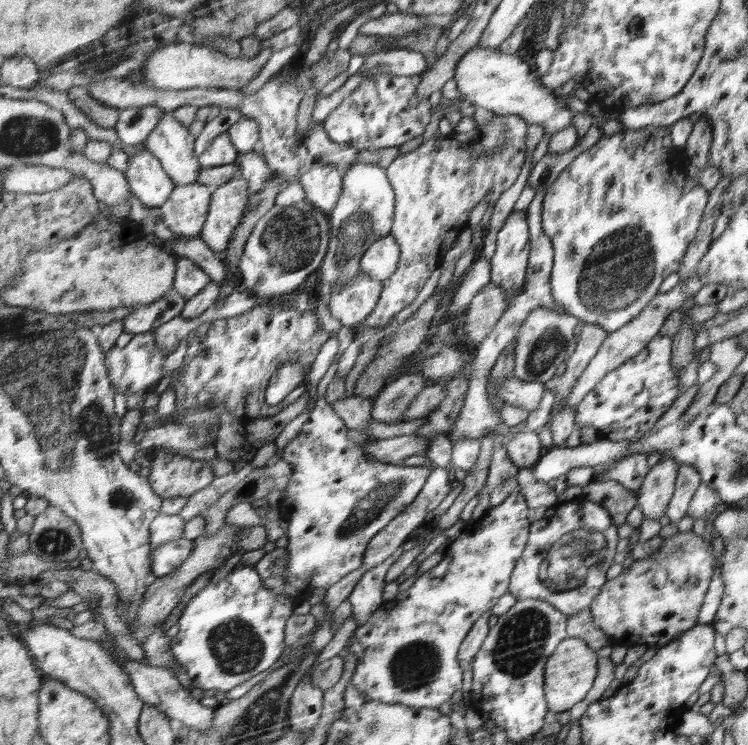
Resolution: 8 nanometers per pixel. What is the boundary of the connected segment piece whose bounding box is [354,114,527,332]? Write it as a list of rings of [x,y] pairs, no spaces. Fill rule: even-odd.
[[[495,114],[487,125],[477,124],[467,133],[452,132],[443,137],[438,136],[414,144],[405,151],[400,151],[398,157],[392,160],[387,169],[387,177],[391,184],[396,184],[395,200],[400,200],[400,204],[395,204],[396,232],[391,232],[401,248],[399,266],[391,278],[383,281],[383,292],[376,309],[370,313],[369,318],[355,326],[355,332],[372,326],[386,326],[386,322],[394,314],[410,306],[416,300],[422,286],[426,284],[426,280],[430,278],[430,274],[438,268],[442,256],[448,250],[452,250],[456,238],[468,226],[470,212],[474,210],[474,206],[488,196],[487,208],[492,208],[500,194],[516,182],[526,158],[526,125],[527,122],[518,115]]]

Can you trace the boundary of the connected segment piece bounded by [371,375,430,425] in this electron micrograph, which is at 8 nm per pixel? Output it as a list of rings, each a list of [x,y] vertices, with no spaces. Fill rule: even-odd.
[[[403,375],[397,379],[392,378],[378,392],[378,395],[372,398],[372,421],[387,422],[393,425],[408,421],[403,416],[407,414],[407,410],[410,408],[415,396],[428,383],[430,382],[425,379],[415,379],[413,375]]]

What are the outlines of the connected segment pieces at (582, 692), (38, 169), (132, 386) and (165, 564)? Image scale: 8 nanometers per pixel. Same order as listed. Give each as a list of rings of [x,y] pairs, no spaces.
[[[566,638],[560,642],[546,661],[546,674],[544,674],[546,676],[544,692],[546,692],[546,700],[552,712],[564,712],[578,706],[579,702],[586,698],[597,675],[597,658],[594,650],[591,650],[582,639]]]
[[[20,164],[2,172],[4,188],[17,194],[47,193],[67,184],[76,176],[65,168]]]
[[[158,328],[137,334],[125,347],[116,347],[114,350],[106,352],[107,367],[116,390],[121,388],[128,396],[138,394],[142,390],[154,392],[154,388],[166,376],[166,371],[164,371],[166,355],[156,342],[155,332],[157,330]]]
[[[181,539],[163,545],[154,553],[154,564],[157,579],[172,575],[178,571],[191,556],[194,543],[192,540]]]

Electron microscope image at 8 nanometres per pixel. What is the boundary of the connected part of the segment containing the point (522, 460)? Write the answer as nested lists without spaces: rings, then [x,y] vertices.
[[[522,430],[506,446],[507,455],[517,468],[532,468],[545,449],[540,445],[537,431]]]

